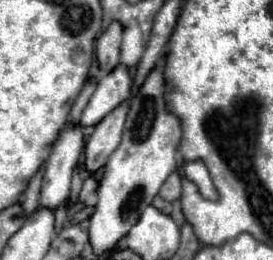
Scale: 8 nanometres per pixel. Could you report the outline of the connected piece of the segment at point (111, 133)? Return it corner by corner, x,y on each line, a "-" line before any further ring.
129,100
123,102
121,106
117,106
111,114
107,114
103,118
103,122
97,124
93,134
89,136
89,140
85,144
85,168
91,174
95,174
101,166
105,166
109,156
113,154
113,150
119,146
127,110
129,110

